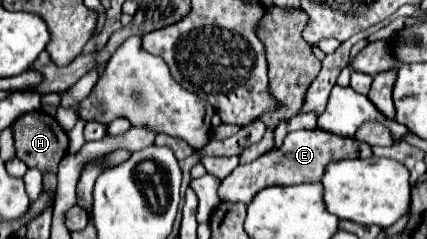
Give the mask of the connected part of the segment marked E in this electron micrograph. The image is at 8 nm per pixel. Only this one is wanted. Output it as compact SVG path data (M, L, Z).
M314 128L314 130L298 130L286 134L280 148L272 148L260 158L256 158L250 164L240 164L232 170L230 176L226 176L218 188L220 200L230 202L244 202L250 204L256 192L268 188L268 186L292 186L292 184L304 184L304 182L322 182L324 168L330 162L342 160L342 158L370 158L372 146L366 142L360 142L356 138L344 138L336 136L332 132Z

